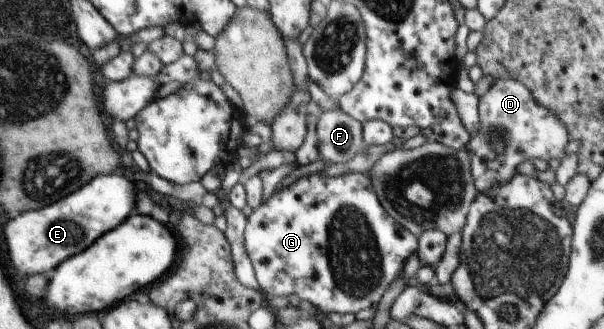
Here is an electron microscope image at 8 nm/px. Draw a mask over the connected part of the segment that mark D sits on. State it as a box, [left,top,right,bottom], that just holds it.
[466,78,571,193]

